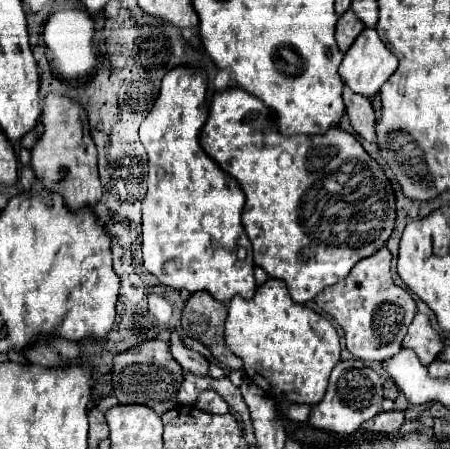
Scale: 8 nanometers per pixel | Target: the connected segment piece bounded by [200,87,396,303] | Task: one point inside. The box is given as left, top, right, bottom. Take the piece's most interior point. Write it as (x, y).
(309, 236)

